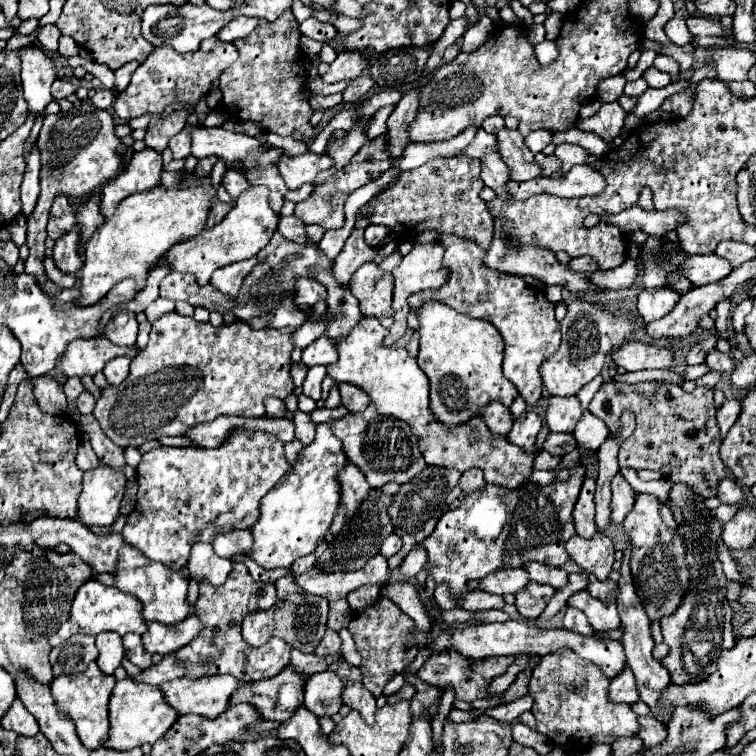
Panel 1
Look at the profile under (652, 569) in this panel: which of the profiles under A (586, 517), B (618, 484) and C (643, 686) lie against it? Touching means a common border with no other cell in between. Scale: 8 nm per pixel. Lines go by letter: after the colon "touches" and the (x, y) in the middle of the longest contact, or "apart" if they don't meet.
A: apart
B: touches (631, 509)
C: touches (635, 590)

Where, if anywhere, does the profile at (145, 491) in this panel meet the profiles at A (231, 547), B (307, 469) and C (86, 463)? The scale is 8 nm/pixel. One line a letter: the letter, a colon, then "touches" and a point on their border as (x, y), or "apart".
A: touches (228, 531)
B: touches (266, 494)
C: apart

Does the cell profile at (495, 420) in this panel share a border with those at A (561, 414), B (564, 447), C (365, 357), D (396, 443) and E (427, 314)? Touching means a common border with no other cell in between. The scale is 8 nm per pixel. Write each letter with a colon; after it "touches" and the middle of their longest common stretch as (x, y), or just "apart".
A: apart
B: apart
C: touches (488, 429)
D: apart
E: touches (495, 401)

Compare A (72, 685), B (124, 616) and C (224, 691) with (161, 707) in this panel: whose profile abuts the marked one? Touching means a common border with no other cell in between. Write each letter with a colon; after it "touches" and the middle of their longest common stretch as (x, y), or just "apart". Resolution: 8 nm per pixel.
A: touches (108, 713)
B: apart
C: touches (167, 702)

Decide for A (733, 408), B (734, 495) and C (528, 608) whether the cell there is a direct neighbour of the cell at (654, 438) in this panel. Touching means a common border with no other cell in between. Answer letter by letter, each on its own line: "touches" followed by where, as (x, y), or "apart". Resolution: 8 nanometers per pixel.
A: touches (717, 425)
B: touches (718, 485)
C: apart

